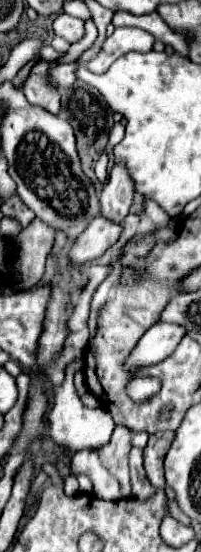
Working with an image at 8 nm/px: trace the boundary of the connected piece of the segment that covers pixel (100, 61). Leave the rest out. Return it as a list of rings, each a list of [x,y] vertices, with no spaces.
[[[136,27],[114,29],[110,37],[106,37],[102,51],[86,63],[92,73],[104,73],[118,57],[130,51],[150,51],[154,45],[154,37],[150,33],[138,33]]]

